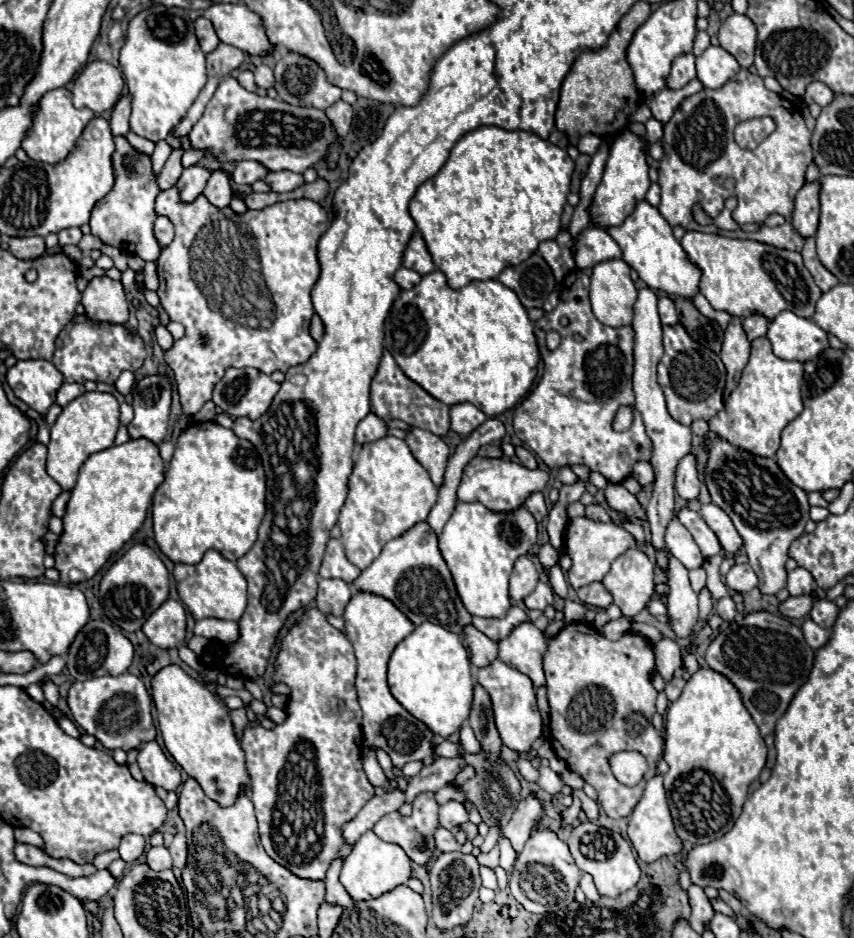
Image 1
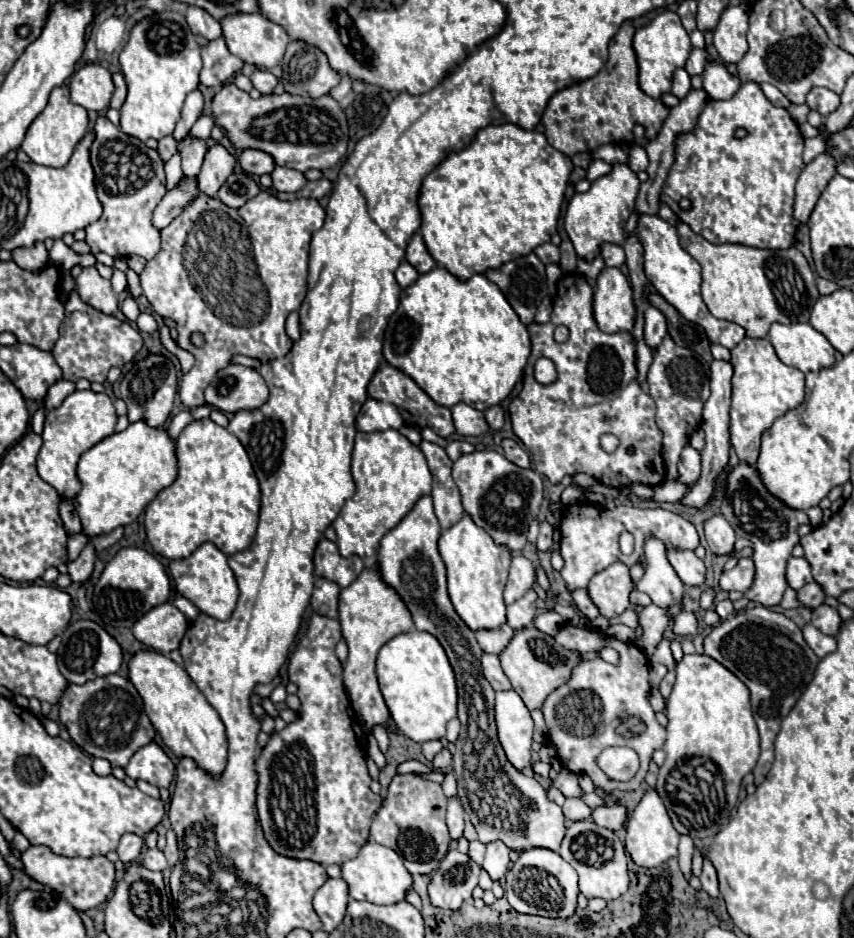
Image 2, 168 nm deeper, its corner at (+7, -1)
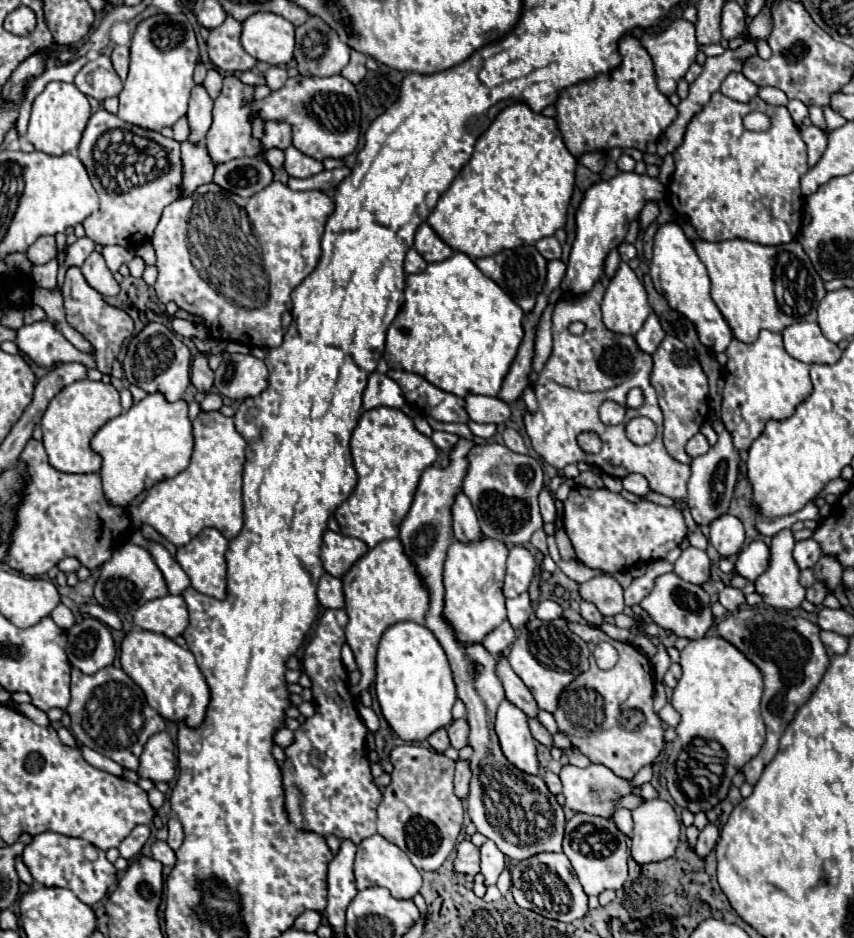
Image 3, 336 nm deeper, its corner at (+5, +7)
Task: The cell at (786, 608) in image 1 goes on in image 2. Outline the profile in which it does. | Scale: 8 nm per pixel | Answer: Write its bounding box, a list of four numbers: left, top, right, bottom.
[797,582,825,610]

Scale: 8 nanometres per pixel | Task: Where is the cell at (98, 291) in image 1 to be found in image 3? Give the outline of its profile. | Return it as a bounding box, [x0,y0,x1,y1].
[81,252,119,296]

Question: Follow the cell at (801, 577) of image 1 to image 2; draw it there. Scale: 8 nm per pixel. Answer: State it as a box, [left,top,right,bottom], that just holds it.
[787,558,813,590]

